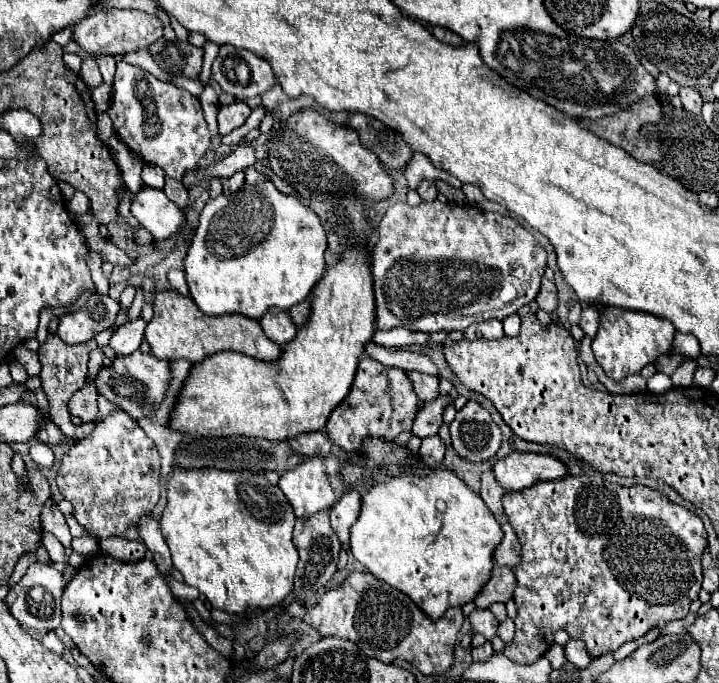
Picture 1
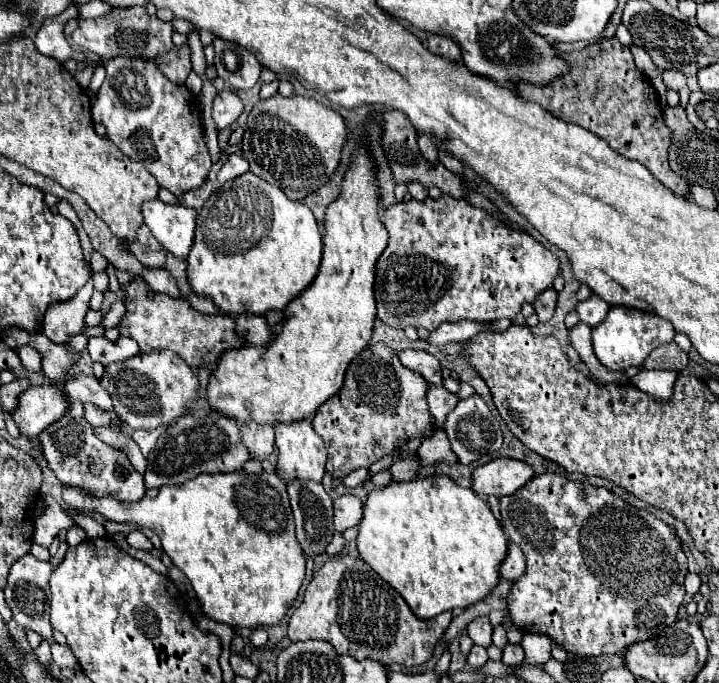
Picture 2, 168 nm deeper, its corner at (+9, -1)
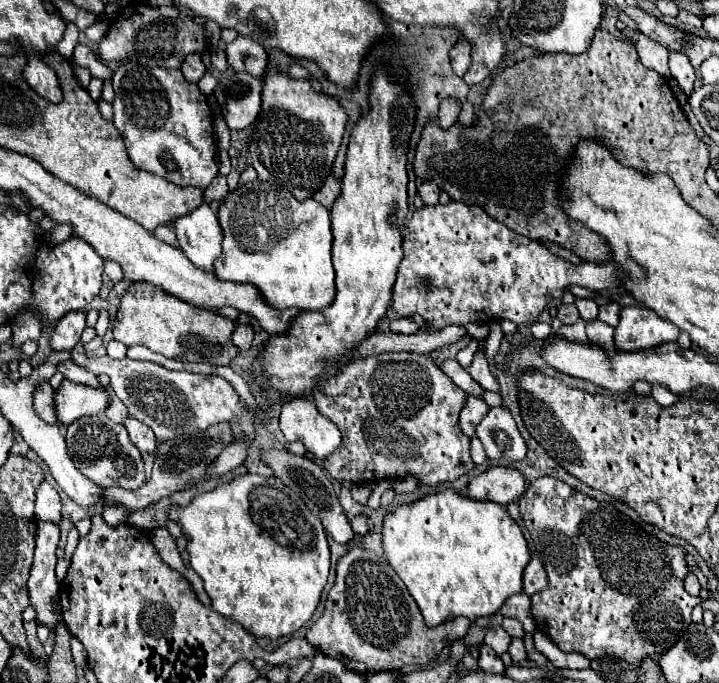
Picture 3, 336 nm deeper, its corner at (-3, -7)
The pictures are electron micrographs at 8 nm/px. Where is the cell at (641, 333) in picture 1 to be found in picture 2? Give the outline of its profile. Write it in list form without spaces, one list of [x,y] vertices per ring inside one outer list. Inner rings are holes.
[[[612,307],[608,311],[608,317],[592,329],[592,343],[594,353],[600,359],[600,363],[612,371],[622,371],[626,367],[638,367],[642,361],[650,355],[652,349],[658,345],[670,343],[674,339],[676,331],[670,321],[664,321],[662,317],[656,317],[654,313],[644,313],[630,307]]]

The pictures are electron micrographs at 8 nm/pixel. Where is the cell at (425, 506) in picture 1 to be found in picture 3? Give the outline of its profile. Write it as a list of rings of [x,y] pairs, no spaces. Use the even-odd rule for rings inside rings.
[[[454,489],[430,493],[414,503],[400,503],[394,511],[388,511],[382,525],[382,547],[388,563],[404,581],[430,627],[460,615],[474,621],[476,617],[496,613],[510,595],[522,591],[522,571],[530,561],[526,539],[516,521],[510,519],[506,507],[494,501],[474,501]]]

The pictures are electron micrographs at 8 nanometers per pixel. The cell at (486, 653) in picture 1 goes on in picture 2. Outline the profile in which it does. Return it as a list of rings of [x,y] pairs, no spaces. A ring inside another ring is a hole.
[[[474,645],[472,651],[470,651],[470,655],[468,655],[468,663],[470,663],[472,667],[482,667],[486,661],[488,661],[486,649],[480,647],[480,645]]]

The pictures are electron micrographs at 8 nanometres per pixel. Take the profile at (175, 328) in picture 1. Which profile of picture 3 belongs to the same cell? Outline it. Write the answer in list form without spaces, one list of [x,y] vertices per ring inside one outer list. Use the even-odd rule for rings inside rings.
[[[138,281],[132,283],[130,289],[124,293],[112,333],[114,339],[122,341],[126,347],[144,345],[150,351],[162,353],[170,359],[188,363],[230,365],[230,361],[238,355],[238,347],[232,343],[234,327],[236,323],[228,317],[220,317],[210,309],[184,303],[152,283]]]

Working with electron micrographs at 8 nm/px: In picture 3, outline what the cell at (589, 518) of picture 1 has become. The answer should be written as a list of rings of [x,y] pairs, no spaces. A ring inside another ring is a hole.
[[[542,477],[542,479],[530,481],[526,493],[520,497],[518,503],[520,503],[520,517],[522,517],[524,527],[526,527],[526,533],[528,533],[530,549],[540,555],[540,559],[544,563],[544,569],[546,569],[546,575],[548,575],[548,587],[544,591],[540,591],[540,593],[536,593],[536,595],[530,597],[530,601],[532,601],[532,615],[534,615],[534,621],[536,621],[536,629],[540,633],[544,633],[546,637],[550,637],[564,653],[582,653],[588,659],[596,659],[596,657],[602,657],[602,655],[614,655],[614,657],[624,659],[630,665],[638,665],[644,657],[662,655],[668,647],[672,647],[684,635],[684,631],[692,623],[690,621],[690,613],[692,613],[692,609],[702,599],[688,595],[686,589],[684,589],[684,579],[688,575],[688,565],[686,565],[686,551],[682,547],[668,545],[668,543],[660,541],[658,537],[646,533],[640,525],[636,525],[624,513],[620,513],[612,503],[596,501],[596,499],[588,497],[586,493],[576,491],[570,485],[566,485],[564,481],[554,479],[554,477]]]

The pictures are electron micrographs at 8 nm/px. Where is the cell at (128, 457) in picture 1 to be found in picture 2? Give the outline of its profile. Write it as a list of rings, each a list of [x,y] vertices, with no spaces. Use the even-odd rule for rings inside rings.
[[[72,373],[72,377],[68,377],[68,385],[64,385],[64,389],[66,389],[66,393],[78,393],[80,401],[84,401],[84,403],[94,403],[94,405],[102,407],[104,411],[112,411],[110,395],[100,385],[100,381],[92,375]]]

